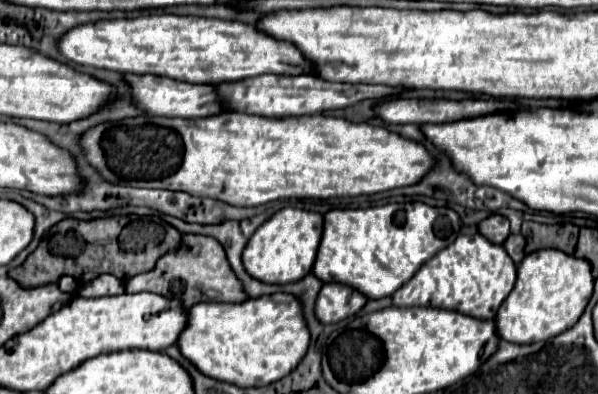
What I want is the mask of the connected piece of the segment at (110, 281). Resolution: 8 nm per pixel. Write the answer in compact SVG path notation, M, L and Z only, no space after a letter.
M101 274L91 284L83 286L79 294L85 298L97 298L97 296L115 296L115 294L121 294L121 290L123 290L123 282L119 278L111 274Z

